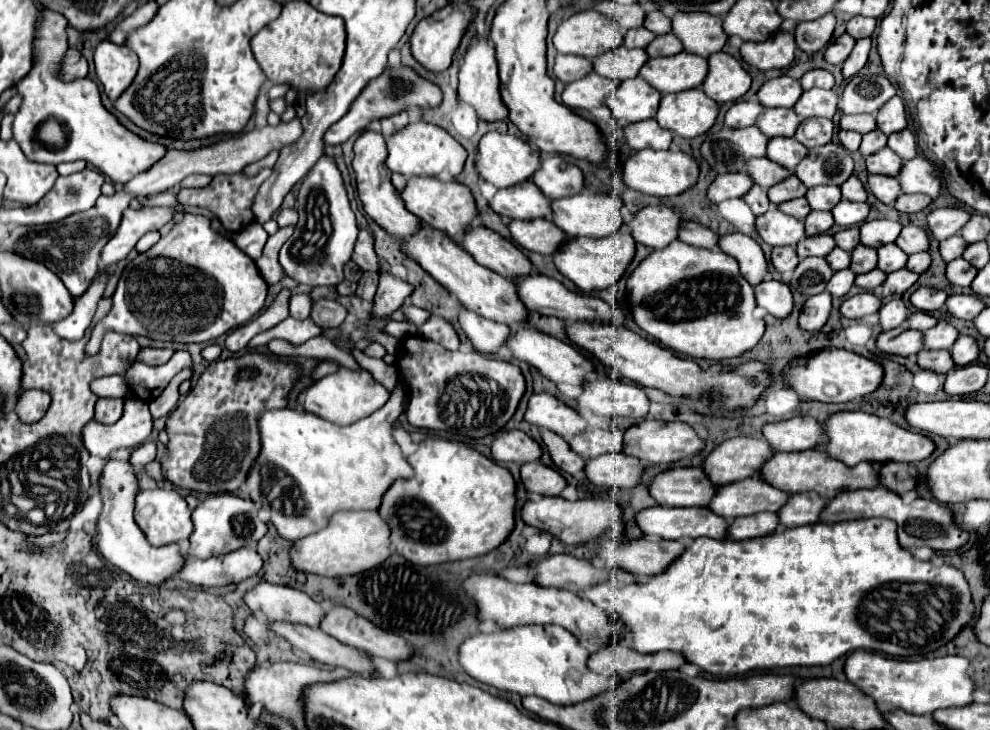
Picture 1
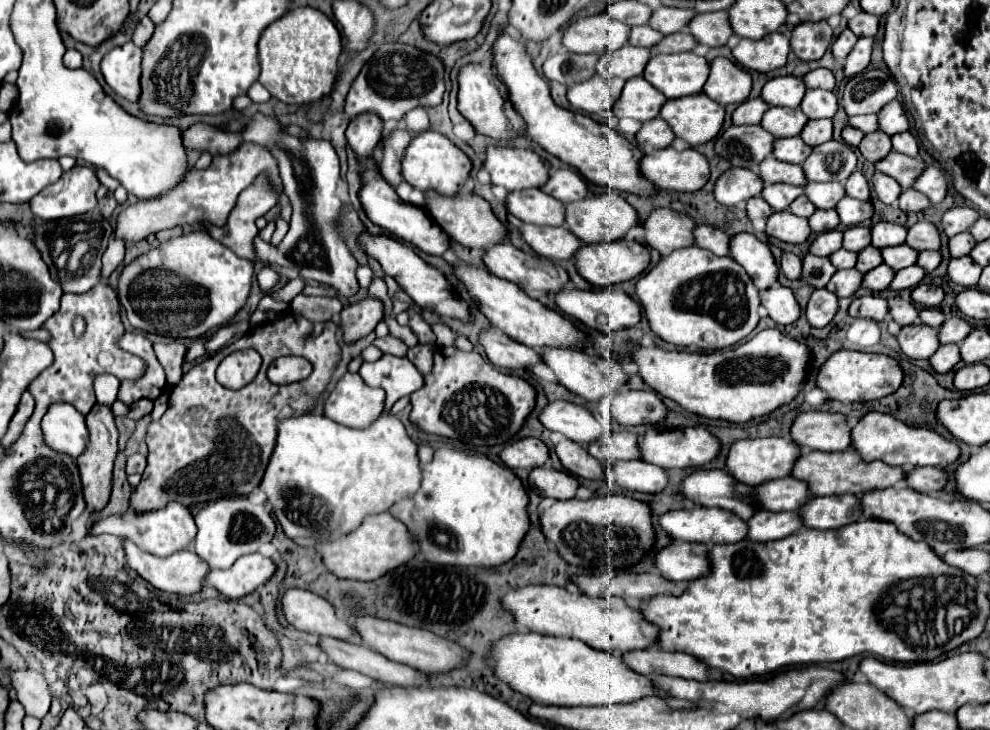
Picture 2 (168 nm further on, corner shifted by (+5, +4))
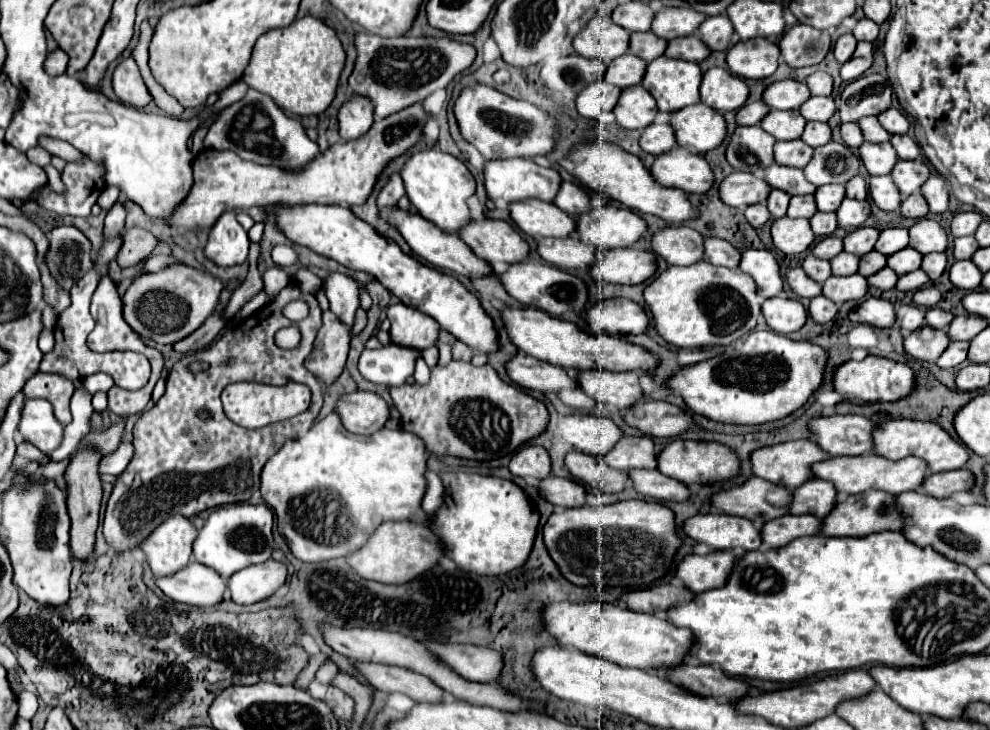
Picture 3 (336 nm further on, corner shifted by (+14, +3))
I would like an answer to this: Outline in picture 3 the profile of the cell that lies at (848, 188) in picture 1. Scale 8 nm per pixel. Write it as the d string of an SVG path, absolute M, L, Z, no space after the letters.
M860 175L852 177L852 179L846 183L846 197L848 197L848 199L866 199L866 195L868 195L866 181L864 181Z

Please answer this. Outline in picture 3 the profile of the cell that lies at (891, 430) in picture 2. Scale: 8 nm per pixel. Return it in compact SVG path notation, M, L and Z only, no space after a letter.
M894 419L884 421L874 427L874 453L880 457L886 457L890 461L898 461L904 457L920 457L926 461L930 473L950 471L950 469L962 469L968 461L968 451L962 443L954 441L940 425L916 421L916 419Z

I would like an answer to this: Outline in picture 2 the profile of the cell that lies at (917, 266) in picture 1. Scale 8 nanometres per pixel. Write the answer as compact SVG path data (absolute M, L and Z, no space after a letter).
M919 252L919 260L917 260L917 264L921 266L921 268L925 268L927 272L933 272L939 264L941 264L941 254L939 252Z

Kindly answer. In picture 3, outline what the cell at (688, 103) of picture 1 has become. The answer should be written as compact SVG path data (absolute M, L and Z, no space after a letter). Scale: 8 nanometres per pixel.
M704 103L688 105L686 109L678 109L678 113L670 113L670 125L678 145L690 147L698 153L716 149L726 135L724 117Z

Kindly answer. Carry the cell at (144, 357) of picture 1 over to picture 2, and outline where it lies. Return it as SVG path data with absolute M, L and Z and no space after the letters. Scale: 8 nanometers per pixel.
M173 342L173 344L155 344L155 354L161 362L161 366L165 368L167 374L167 382L171 386L175 386L181 376L183 376L183 360L187 354L187 346L183 342Z

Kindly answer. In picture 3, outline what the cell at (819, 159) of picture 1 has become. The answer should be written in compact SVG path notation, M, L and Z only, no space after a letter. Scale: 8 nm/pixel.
M830 141L828 145L816 147L810 163L802 169L806 179L816 187L828 183L846 183L858 175L860 159L846 145Z

